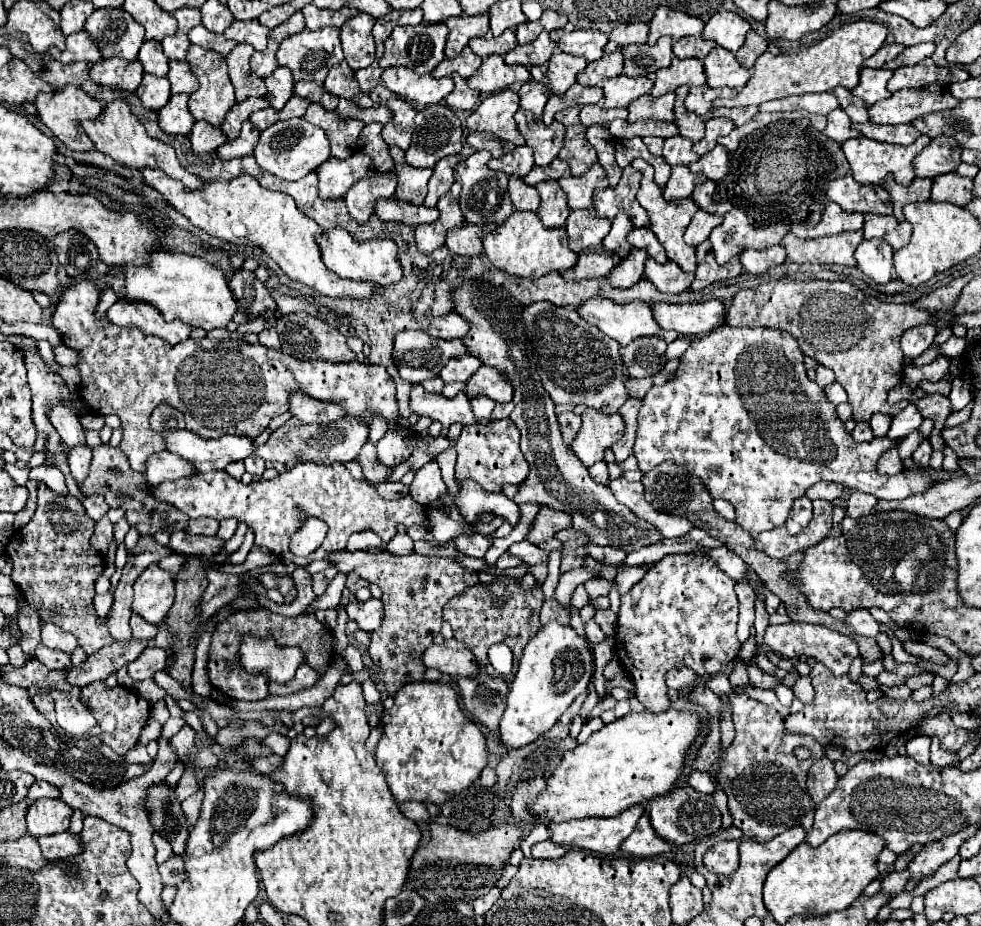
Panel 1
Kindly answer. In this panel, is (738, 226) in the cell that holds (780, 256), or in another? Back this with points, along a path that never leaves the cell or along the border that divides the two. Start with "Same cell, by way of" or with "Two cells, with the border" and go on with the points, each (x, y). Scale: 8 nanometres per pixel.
Two cells, with the border (739, 256), (746, 249), (764, 250), (772, 245), (781, 244)

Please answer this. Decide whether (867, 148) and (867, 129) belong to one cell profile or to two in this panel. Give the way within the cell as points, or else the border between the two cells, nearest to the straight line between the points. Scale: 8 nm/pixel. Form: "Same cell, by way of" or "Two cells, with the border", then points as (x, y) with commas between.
Two cells, with the border (861, 136), (898, 145), (911, 145), (912, 143), (914, 143), (914, 141), (916, 141), (916, 139), (918, 139), (918, 137), (920, 137), (921, 134)

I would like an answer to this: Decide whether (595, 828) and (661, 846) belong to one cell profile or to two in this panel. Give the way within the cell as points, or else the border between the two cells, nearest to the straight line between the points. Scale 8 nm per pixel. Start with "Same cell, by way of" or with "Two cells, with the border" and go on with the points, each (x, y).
Two cells, with the border (620, 855), (622, 843), (634, 832), (642, 815), (648, 813)

